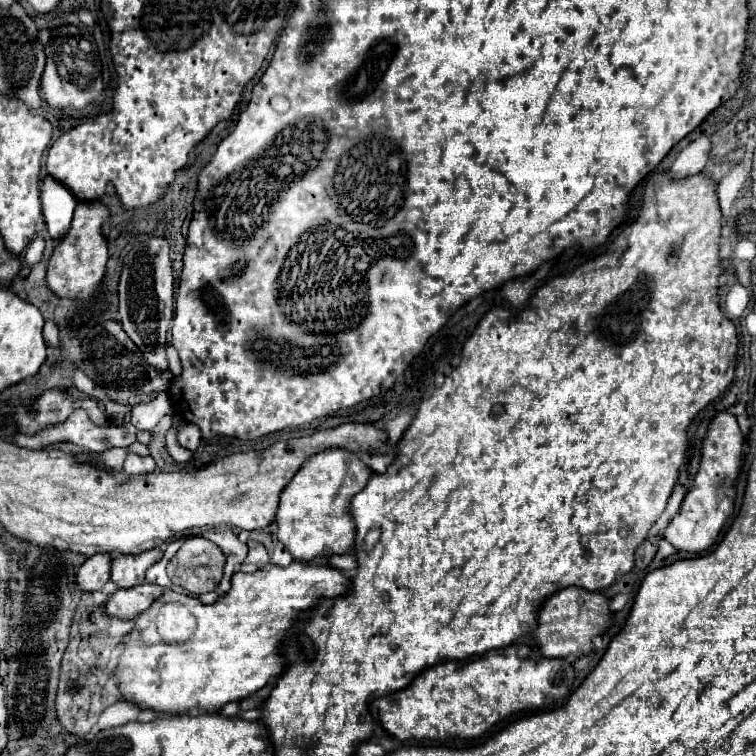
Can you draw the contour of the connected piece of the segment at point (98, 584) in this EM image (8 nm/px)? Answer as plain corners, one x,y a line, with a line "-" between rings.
94,554
90,556
78,570
78,586
86,592
102,590
102,586
110,580
110,562
112,554

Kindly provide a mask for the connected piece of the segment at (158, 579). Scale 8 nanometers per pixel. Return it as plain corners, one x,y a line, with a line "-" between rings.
162,558
154,566
150,566
148,572
146,572
146,580
154,582
154,584
158,584
158,586
162,586
162,588
168,590
168,588
174,588
174,586
172,586
172,582
166,576
166,564
168,564
168,558

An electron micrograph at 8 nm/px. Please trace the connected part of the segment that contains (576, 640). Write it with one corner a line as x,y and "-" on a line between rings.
564,588
544,600
538,614
538,628
532,632
532,640
538,644
544,658
568,658
584,656
592,650
592,638
606,632
612,624
608,610
608,598
600,592
588,592
580,588

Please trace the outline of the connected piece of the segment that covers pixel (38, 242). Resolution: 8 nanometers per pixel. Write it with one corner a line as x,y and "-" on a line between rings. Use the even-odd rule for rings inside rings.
34,238
34,242
30,244
30,248
26,250
24,264
28,264
28,266
38,264
40,258
42,258
42,252
44,252
44,238

